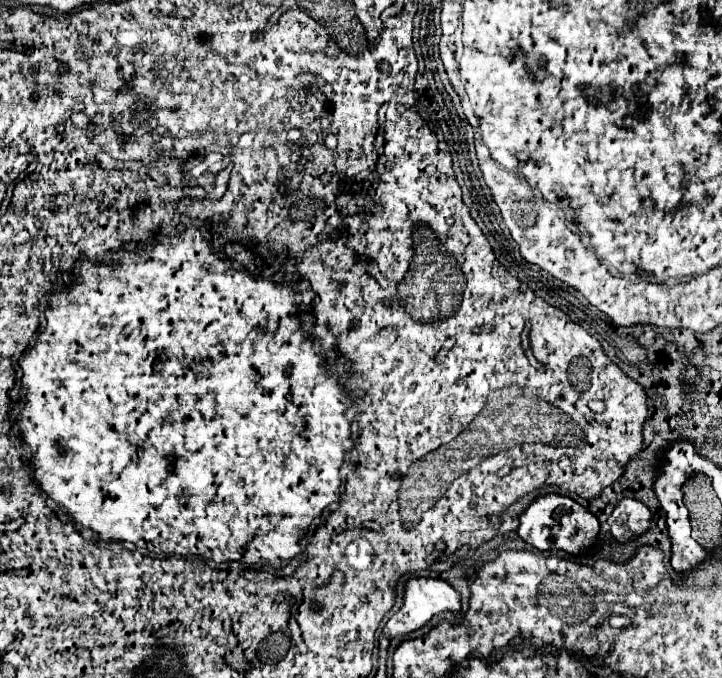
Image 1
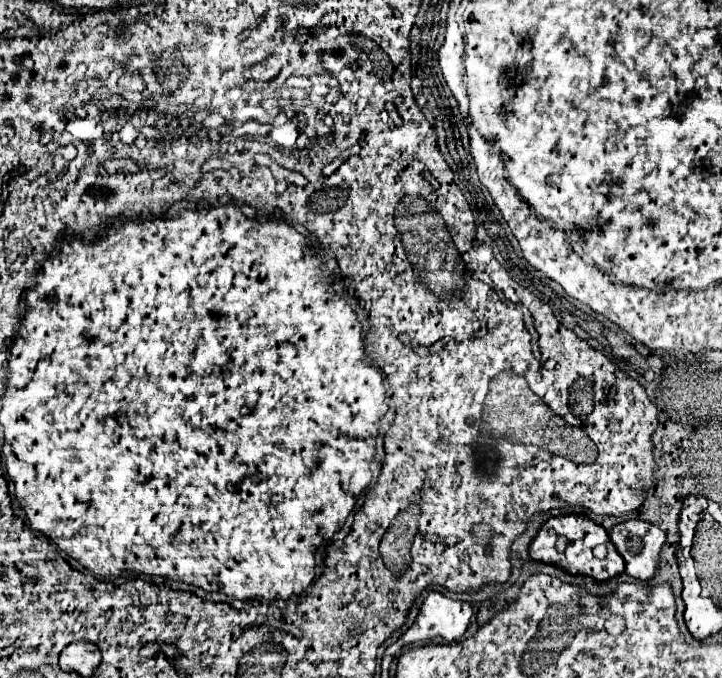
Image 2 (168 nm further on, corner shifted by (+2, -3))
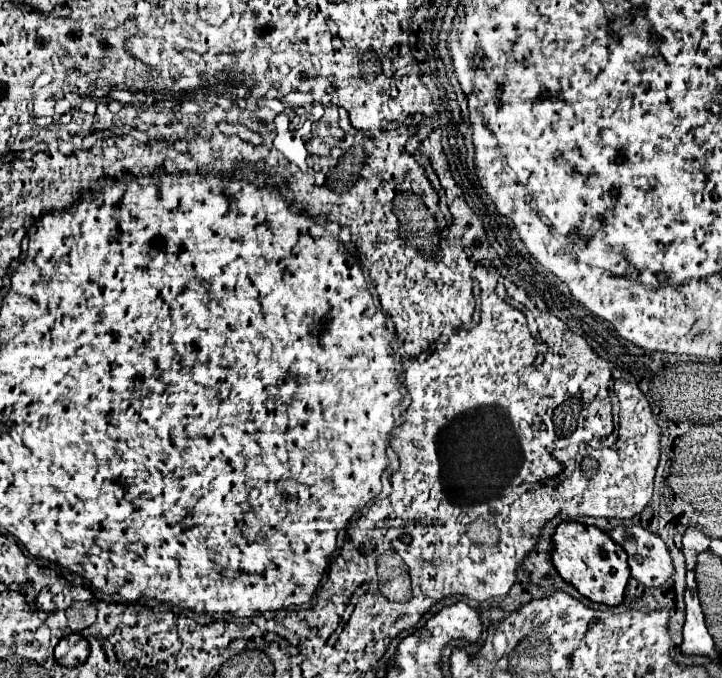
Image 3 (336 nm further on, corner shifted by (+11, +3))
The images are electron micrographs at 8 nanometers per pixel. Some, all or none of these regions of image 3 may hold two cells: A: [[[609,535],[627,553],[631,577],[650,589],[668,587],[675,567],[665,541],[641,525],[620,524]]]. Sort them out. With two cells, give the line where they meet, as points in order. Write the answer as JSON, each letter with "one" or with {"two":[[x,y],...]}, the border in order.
{"A":"one"}

